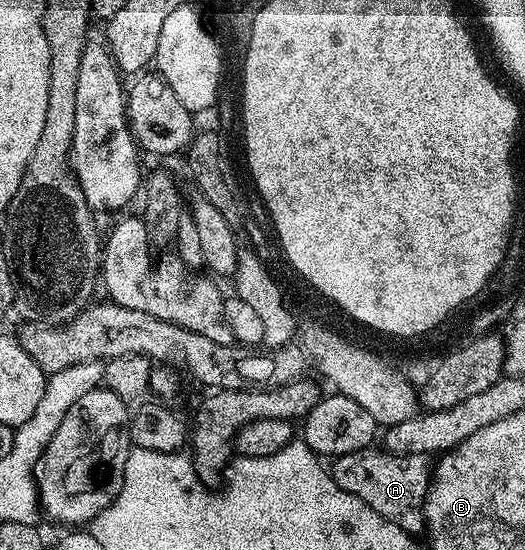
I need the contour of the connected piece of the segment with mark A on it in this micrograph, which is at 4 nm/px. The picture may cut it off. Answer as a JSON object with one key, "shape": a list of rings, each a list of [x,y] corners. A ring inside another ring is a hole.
{"shape":[[[370,446],[361,452],[352,452],[332,461],[333,481],[347,494],[359,498],[371,510],[395,522],[404,532],[420,533],[425,526],[425,496],[429,492],[431,464],[423,456],[396,456],[393,452]]]}

